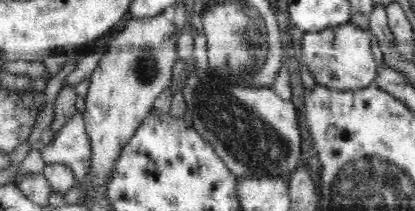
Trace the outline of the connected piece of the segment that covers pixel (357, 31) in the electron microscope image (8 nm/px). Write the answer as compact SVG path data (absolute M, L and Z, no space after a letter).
M352 22L321 31L306 31L301 39L301 59L315 84L329 90L351 91L364 89L377 78L378 67L371 52L371 30L364 31Z

